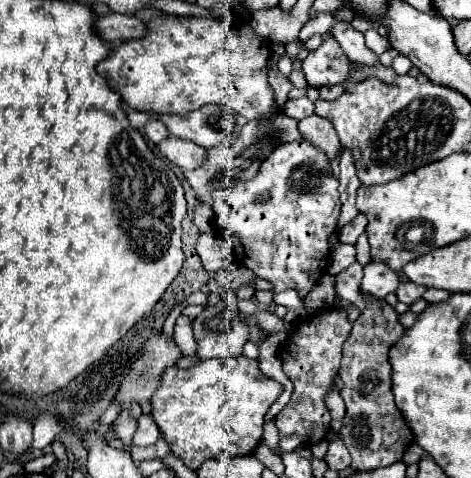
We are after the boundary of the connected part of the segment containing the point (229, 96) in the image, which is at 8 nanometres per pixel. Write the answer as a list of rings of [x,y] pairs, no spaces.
[[[153,17],[149,25],[151,37],[143,37],[143,41],[123,41],[123,45],[113,47],[111,57],[99,63],[99,75],[109,81],[111,89],[117,91],[129,107],[155,115],[187,115],[207,103],[225,103],[229,109],[247,119],[283,113],[283,109],[277,107],[273,89],[267,81],[269,41],[257,37],[249,25],[233,29],[219,19],[203,17]]]

